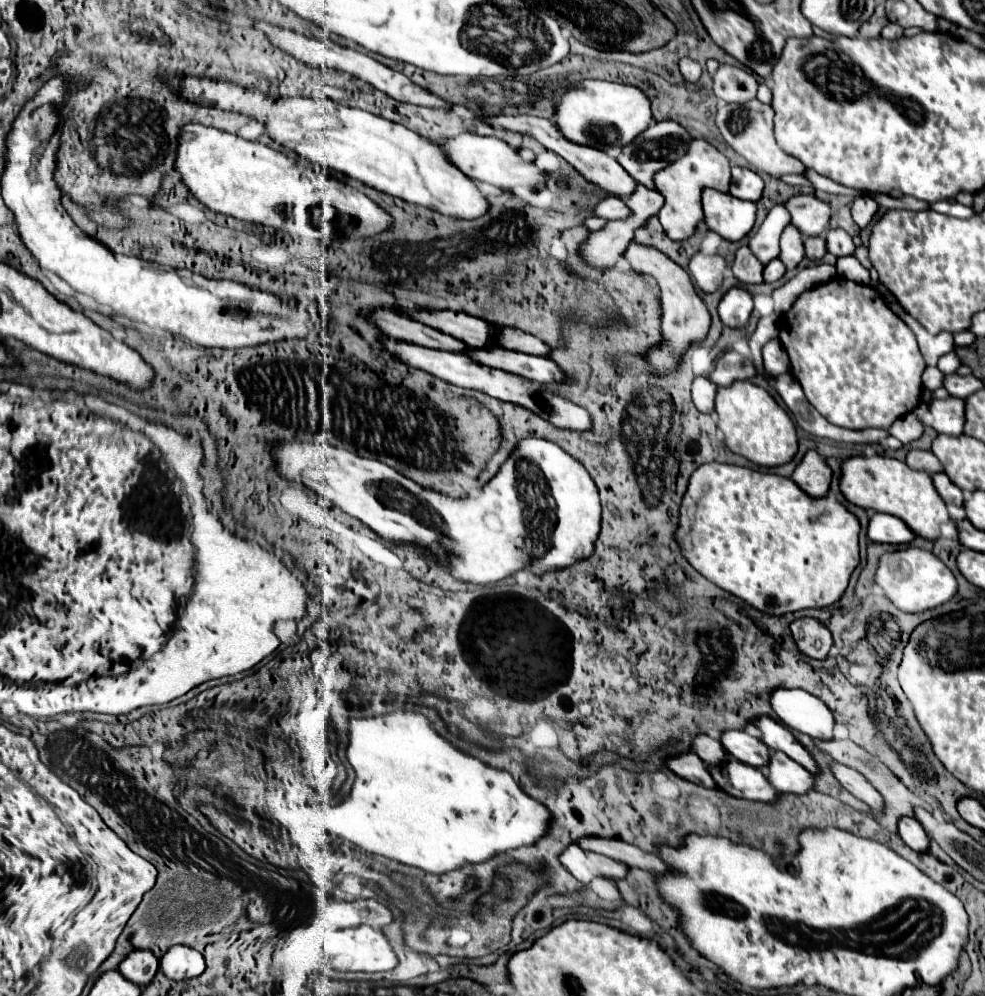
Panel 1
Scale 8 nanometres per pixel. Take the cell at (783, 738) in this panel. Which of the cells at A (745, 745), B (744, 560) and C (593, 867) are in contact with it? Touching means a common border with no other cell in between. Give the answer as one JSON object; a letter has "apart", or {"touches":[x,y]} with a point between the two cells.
{"A":{"touches":[766,745]},"B":"apart","C":"apart"}

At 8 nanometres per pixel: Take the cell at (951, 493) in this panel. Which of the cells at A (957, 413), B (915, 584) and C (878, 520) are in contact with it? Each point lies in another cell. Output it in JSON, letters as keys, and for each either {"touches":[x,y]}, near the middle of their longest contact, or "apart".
{"A":"apart","B":"apart","C":"apart"}

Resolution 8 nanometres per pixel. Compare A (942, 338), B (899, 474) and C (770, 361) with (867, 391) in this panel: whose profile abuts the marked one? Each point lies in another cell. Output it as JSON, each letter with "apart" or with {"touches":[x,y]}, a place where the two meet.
{"A":{"touches":[906,325]},"B":"apart","C":{"touches":[786,353]}}

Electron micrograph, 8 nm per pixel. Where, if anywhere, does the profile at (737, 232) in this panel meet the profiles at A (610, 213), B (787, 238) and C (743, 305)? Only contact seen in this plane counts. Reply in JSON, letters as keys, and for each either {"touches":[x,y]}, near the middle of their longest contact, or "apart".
{"A":"apart","B":"apart","C":"apart"}

